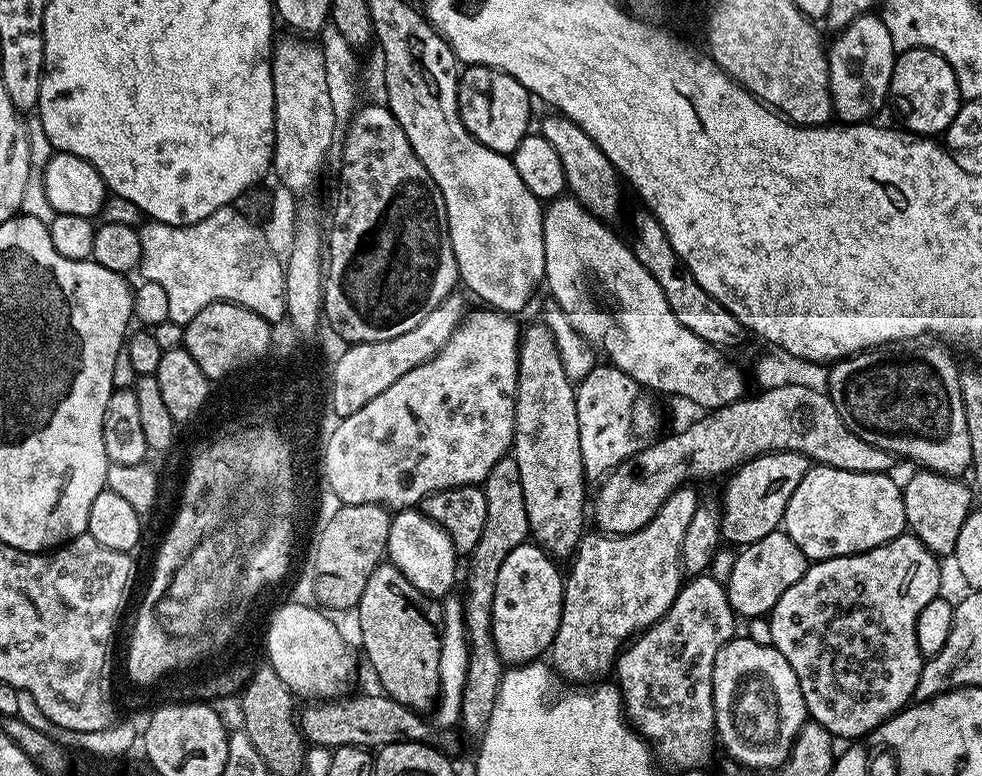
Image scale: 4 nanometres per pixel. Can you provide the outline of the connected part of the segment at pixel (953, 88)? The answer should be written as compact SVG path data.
M922 47L911 48L897 55L889 97L903 122L903 129L925 138L943 135L964 103L954 68L944 56Z

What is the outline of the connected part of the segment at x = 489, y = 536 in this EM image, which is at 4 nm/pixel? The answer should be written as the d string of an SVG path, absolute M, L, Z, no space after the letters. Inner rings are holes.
M512 457L498 461L483 482L486 494L486 525L478 540L478 546L470 553L468 564L468 589L462 593L464 606L465 634L468 638L468 669L466 670L465 689L462 690L459 727L464 727L468 736L483 737L490 722L490 714L496 705L500 679L504 676L506 665L500 659L494 646L492 633L492 607L494 606L494 586L498 582L498 570L506 562L506 554L523 544L529 537L526 518L525 499L522 497L521 474Z

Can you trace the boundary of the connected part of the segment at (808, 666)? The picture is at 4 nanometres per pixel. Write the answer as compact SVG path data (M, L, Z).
M905 534L878 546L869 552L859 552L853 556L839 556L829 560L817 560L809 563L806 574L778 598L778 602L772 608L769 619L770 631L773 635L772 647L777 648L790 662L790 670L798 678L798 686L802 690L802 698L808 707L809 717L815 723L822 725L833 737L844 739L844 742L852 742L857 738L863 738L880 724L884 724L897 712L904 711L913 703L918 686L918 678L922 674L922 666L926 657L918 650L918 614L922 614L922 606L930 602L935 596L941 595L940 589L940 564L941 561L928 549L917 536Z

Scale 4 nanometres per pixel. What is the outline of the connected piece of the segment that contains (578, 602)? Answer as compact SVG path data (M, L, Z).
M685 486L679 488L674 494L670 494L670 498L666 498L666 502L662 502L662 506L658 510L658 514L654 514L654 518L650 518L650 522L646 522L646 526L642 526L638 530L634 530L626 534L625 536L610 536L599 530L589 531L587 534L581 536L579 544L576 545L576 551L574 555L571 557L570 563L572 565L569 566L568 572L566 568L566 575L564 576L564 605L562 606L562 622L558 626L558 634L554 638L554 642L552 643L552 647L550 649L550 657L552 656L552 660L550 659L551 667L554 669L555 675L557 677L565 676L568 680L592 680L595 681L597 678L595 676L600 676L603 672L611 673L613 671L614 665L616 663L616 657L620 655L622 649L627 645L628 641L633 639L637 634L644 631L645 628L650 627L654 622L658 622L664 615L666 614L666 610L670 610L670 606L674 602L674 598L680 593L680 586L682 583L682 569L680 567L680 551L682 550L682 537L686 535L686 530L690 526L690 518L694 518L694 510L696 509L696 505L698 503L698 495L696 496L696 492L692 489L692 486Z

